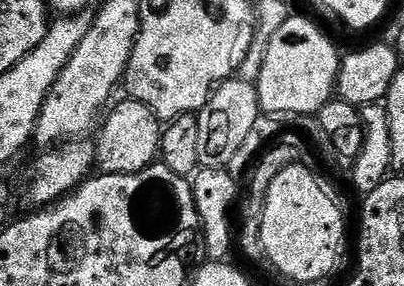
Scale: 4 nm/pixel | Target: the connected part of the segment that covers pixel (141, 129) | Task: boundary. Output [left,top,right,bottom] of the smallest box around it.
[96,97,163,174]

